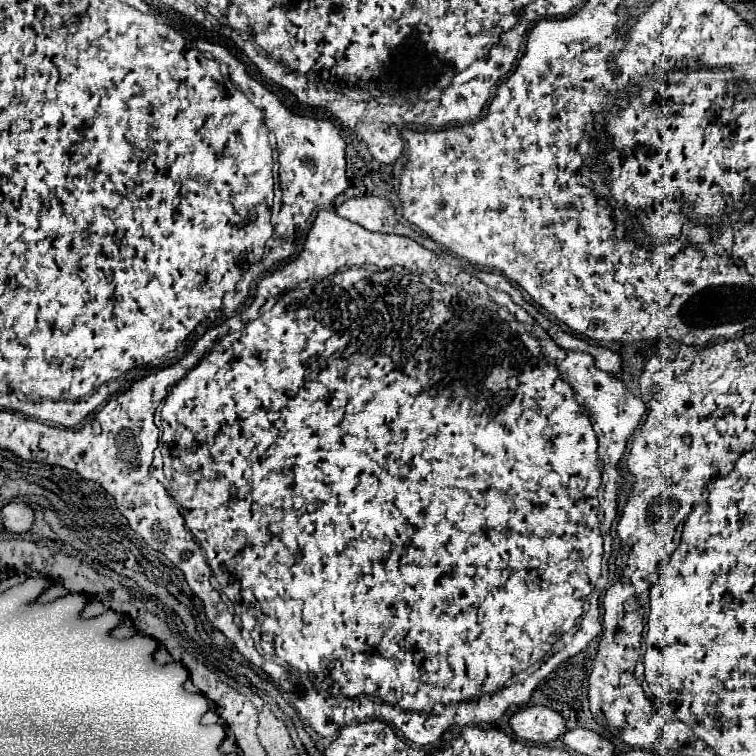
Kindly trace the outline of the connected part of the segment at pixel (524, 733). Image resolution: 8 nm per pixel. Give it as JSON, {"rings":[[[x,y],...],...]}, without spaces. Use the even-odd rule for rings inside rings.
{"rings":[[[524,707],[512,715],[510,725],[520,739],[534,743],[550,743],[566,733],[564,719],[548,707]]]}

